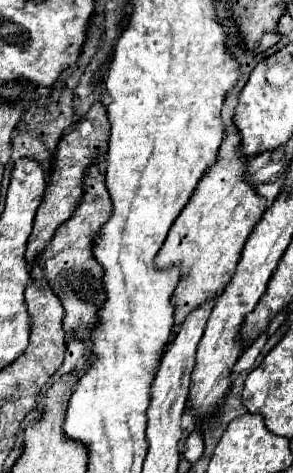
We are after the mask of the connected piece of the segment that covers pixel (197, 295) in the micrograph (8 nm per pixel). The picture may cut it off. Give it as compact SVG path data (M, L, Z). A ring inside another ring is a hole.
M228 120L216 164L198 182L196 192L172 224L164 246L154 258L158 270L180 270L180 280L172 296L172 340L176 338L178 326L184 322L188 312L192 312L192 308L200 308L200 304L206 304L206 300L214 300L228 286L242 256L242 248L266 210L266 200L258 196L244 180L244 154L238 152L238 146L240 136L234 124Z

